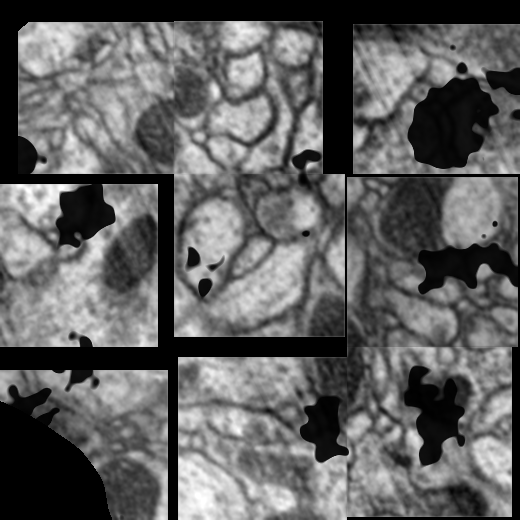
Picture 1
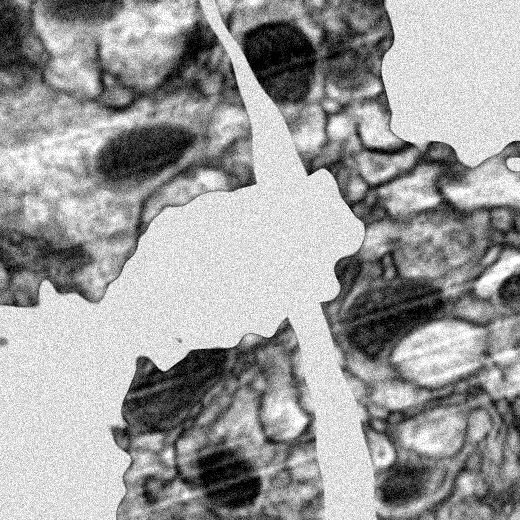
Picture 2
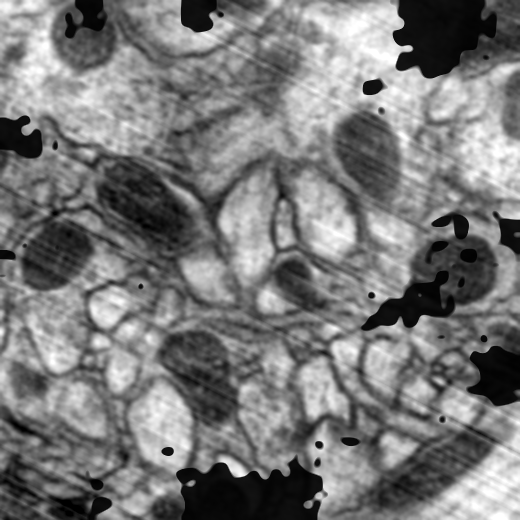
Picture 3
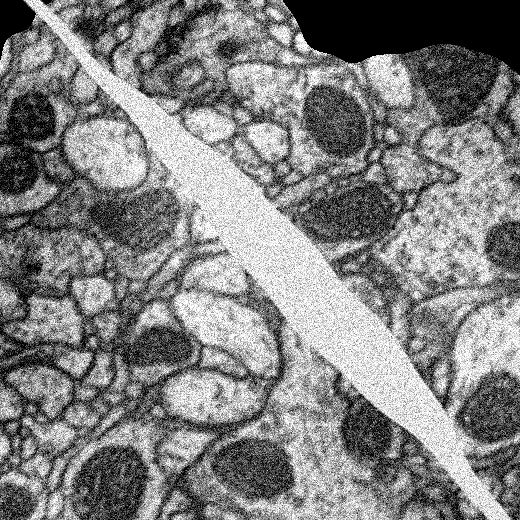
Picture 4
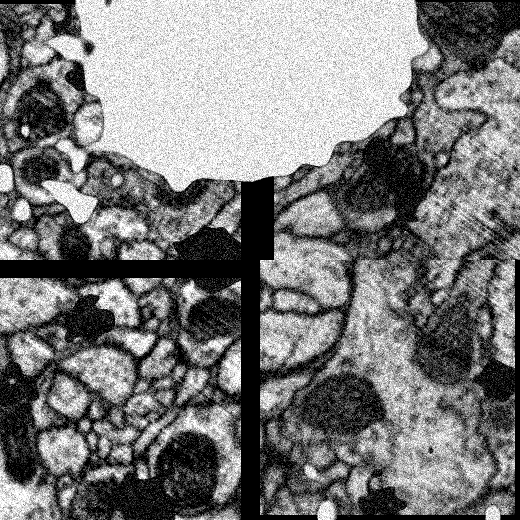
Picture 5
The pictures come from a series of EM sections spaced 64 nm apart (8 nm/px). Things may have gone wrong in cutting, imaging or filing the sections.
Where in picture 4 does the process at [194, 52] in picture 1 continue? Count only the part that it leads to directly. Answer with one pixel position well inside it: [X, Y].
[28, 449]

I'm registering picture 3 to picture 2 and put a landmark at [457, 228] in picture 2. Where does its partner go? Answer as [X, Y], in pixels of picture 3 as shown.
[286, 436]

